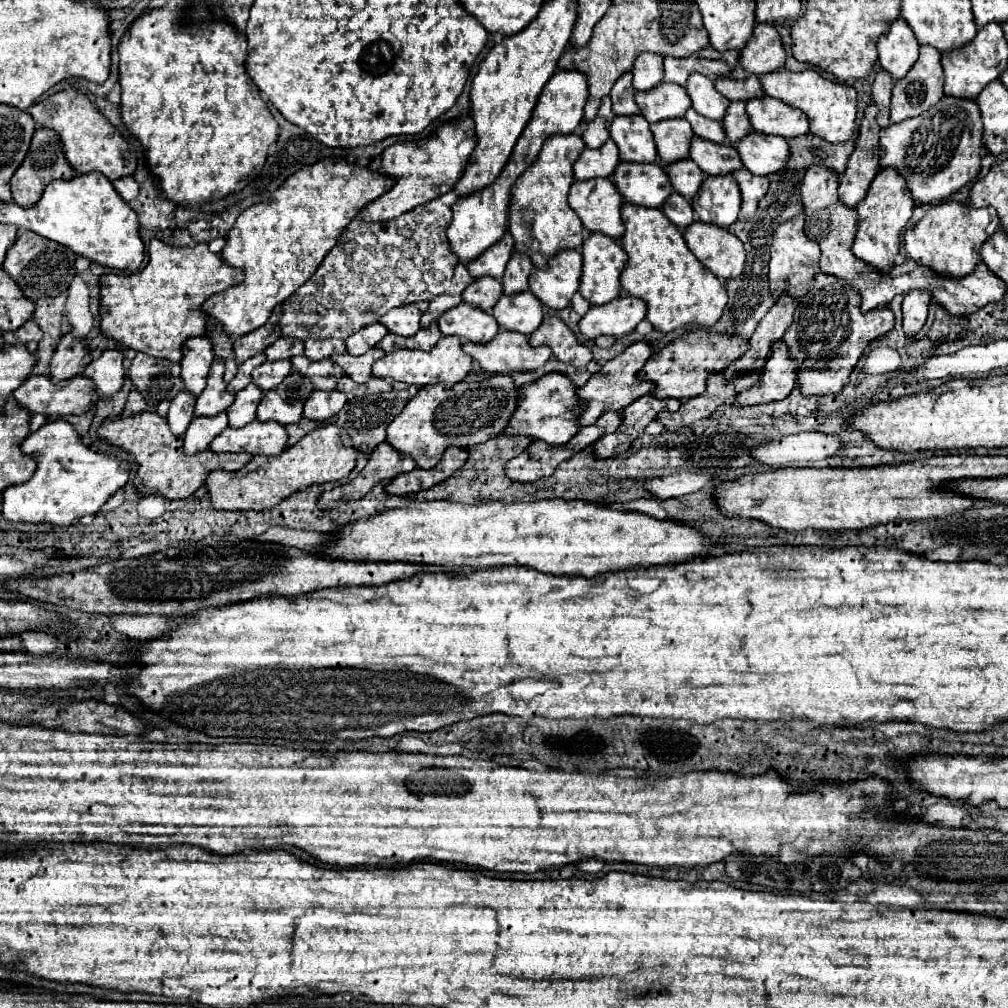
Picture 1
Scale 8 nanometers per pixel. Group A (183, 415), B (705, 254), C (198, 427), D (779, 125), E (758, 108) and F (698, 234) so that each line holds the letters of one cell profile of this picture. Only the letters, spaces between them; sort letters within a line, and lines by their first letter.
A
B F
C
D E

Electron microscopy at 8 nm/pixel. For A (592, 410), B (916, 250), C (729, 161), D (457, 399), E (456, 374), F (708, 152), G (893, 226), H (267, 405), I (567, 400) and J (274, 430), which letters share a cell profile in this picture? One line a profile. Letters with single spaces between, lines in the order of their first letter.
A
B
C F
D
E
G
H
I
J

